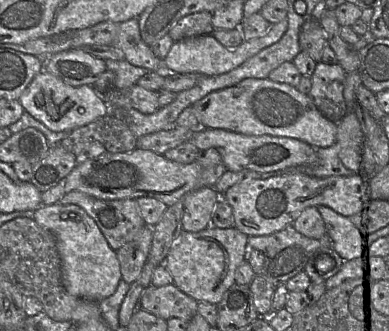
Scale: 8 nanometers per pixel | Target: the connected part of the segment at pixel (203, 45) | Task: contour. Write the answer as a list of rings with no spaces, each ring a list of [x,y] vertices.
[[[286,19],[274,23],[265,35],[253,40],[244,41],[236,48],[223,46],[212,34],[185,38],[173,43],[169,53],[164,58],[164,62],[169,69],[176,73],[195,73],[205,76],[224,74],[240,66],[260,50],[278,42],[286,32],[287,26],[288,22]]]

